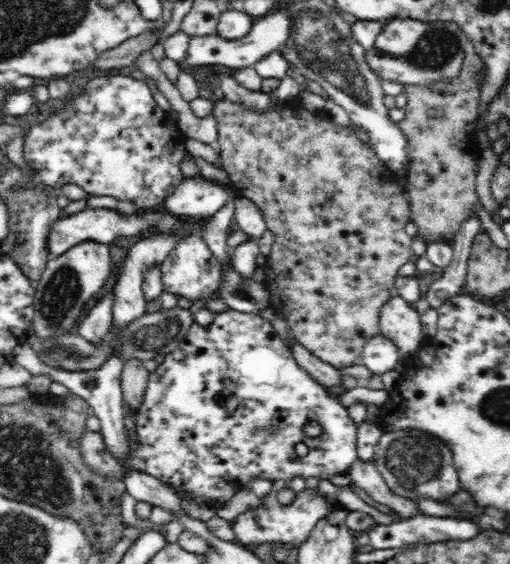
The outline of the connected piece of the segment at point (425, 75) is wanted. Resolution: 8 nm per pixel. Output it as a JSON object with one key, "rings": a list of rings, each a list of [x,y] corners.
{"rings":[[[393,18],[383,24],[375,43],[364,51],[364,58],[382,81],[397,81],[404,86],[429,85],[457,77],[469,49],[468,37],[453,21],[421,22],[411,18]]]}

